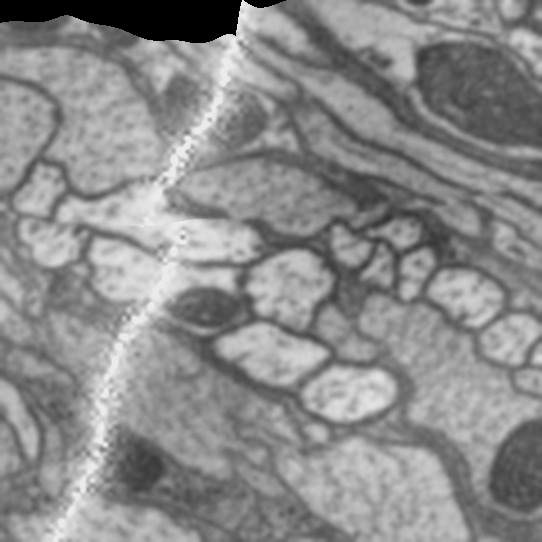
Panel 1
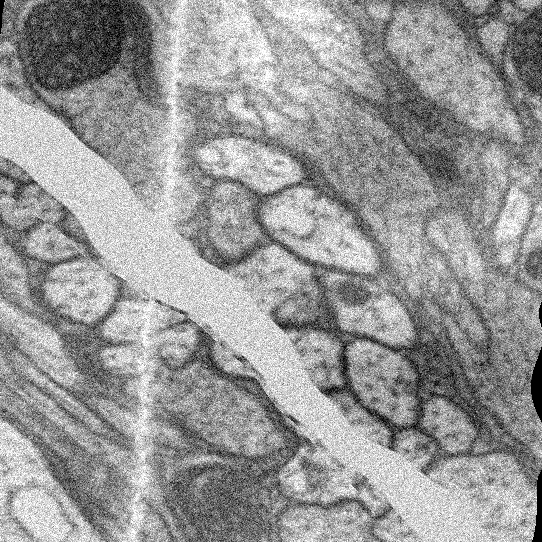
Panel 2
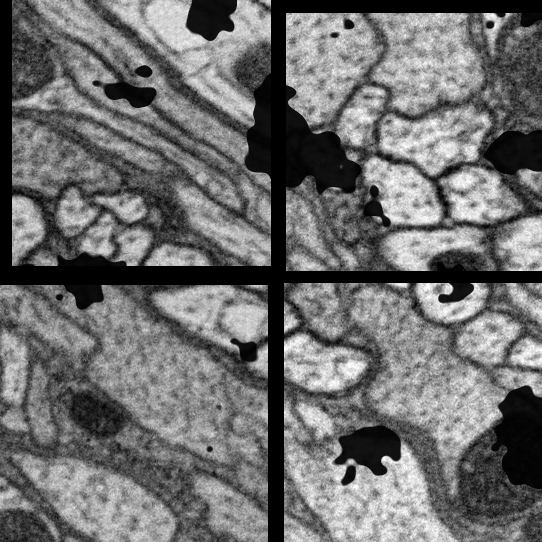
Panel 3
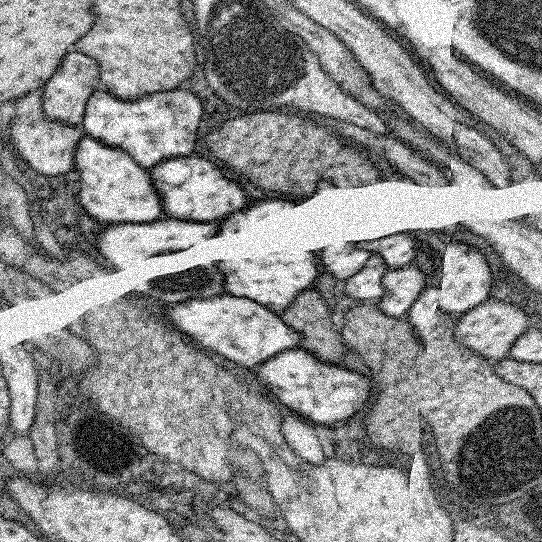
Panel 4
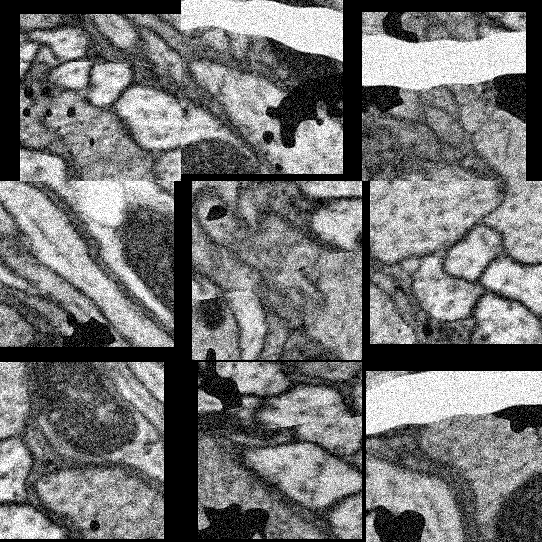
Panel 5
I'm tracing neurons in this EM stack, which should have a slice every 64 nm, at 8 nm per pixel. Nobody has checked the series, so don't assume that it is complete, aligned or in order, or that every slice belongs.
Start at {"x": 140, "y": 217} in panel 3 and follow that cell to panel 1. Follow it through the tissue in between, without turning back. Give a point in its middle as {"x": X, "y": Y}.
{"x": 403, "y": 232}

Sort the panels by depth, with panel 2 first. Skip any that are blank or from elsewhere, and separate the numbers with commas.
2, 3, 4, 5, 1

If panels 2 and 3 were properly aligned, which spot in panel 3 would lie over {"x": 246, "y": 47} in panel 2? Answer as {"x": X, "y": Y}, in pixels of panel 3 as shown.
{"x": 324, "y": 497}

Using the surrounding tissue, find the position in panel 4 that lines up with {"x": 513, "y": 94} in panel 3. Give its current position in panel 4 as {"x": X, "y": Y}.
{"x": 221, "y": 79}

